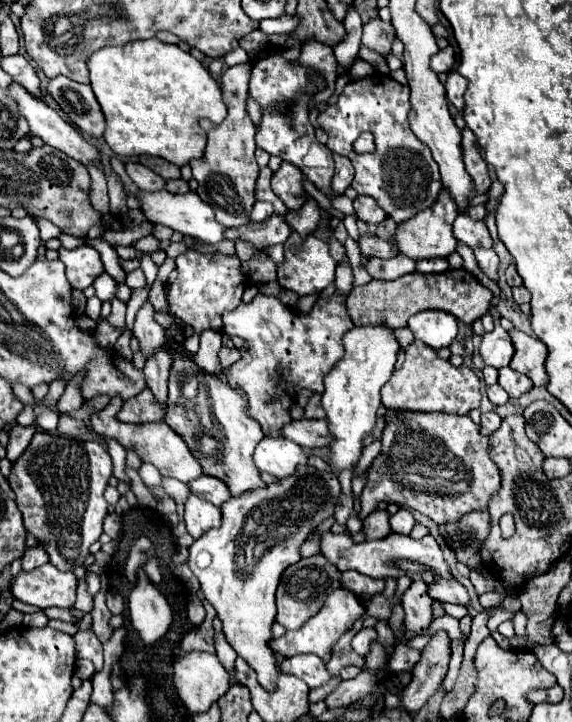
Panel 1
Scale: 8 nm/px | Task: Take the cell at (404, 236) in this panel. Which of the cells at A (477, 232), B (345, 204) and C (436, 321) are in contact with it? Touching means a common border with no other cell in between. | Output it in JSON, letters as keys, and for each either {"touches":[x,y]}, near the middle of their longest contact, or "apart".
{"A":{"touches":[452,229]},"B":"apart","C":"apart"}

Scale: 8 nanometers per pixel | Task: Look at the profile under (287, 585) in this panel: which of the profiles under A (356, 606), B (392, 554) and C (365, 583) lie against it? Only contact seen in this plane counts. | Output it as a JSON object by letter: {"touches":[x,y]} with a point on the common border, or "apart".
{"A":{"touches":[318,610]},"B":{"touches":[330,562]},"C":{"touches":[340,579]}}

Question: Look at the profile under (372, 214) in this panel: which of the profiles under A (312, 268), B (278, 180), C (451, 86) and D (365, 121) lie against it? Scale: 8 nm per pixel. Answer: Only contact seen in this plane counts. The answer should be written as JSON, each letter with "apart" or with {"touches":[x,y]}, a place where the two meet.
{"A":"apart","B":"apart","C":"apart","D":{"touches":[375,202]}}

